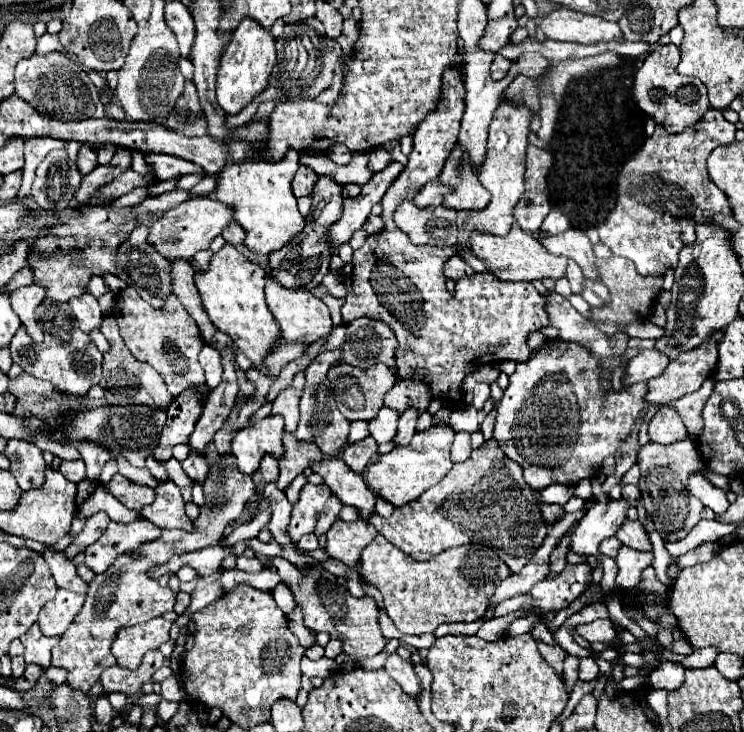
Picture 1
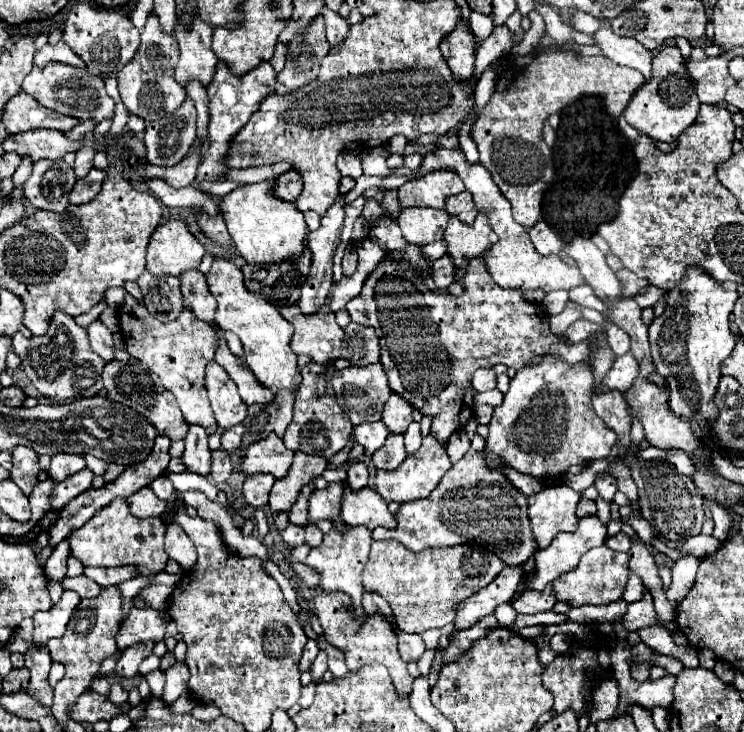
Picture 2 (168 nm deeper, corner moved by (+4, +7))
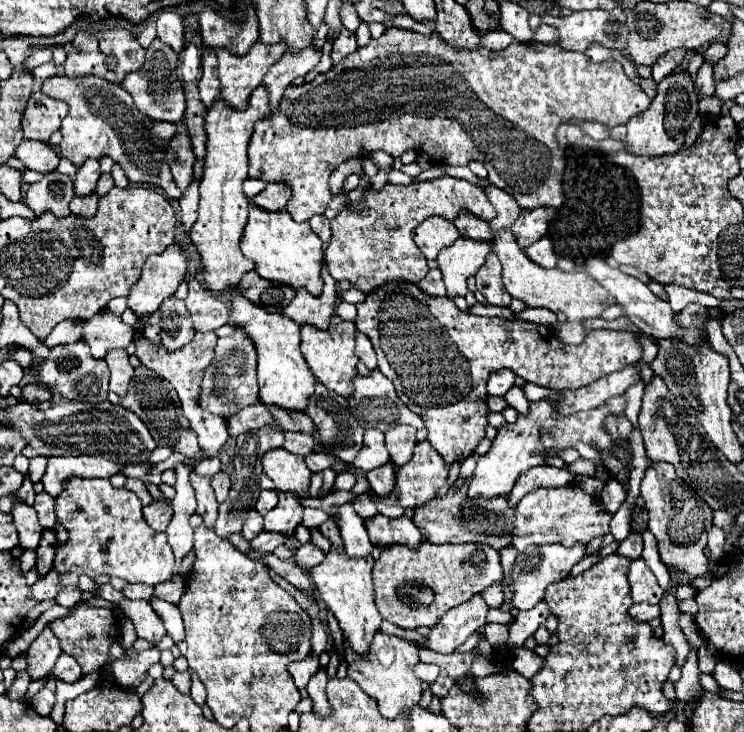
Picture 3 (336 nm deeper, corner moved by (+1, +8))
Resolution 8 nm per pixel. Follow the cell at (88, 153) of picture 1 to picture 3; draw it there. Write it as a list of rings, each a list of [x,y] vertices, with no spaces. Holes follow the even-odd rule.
[[[87,159],[87,163],[83,163],[83,167],[75,175],[75,195],[79,195],[79,197],[91,195],[95,191],[95,185],[97,185],[99,177],[101,177],[99,161],[97,159]]]

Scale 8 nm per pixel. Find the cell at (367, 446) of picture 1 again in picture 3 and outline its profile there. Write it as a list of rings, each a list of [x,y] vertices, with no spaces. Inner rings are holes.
[[[359,495],[353,507],[355,507],[355,513],[359,517],[363,517],[363,519],[371,519],[371,515],[377,515],[379,513],[379,509],[375,507],[375,503],[371,501],[369,495]]]

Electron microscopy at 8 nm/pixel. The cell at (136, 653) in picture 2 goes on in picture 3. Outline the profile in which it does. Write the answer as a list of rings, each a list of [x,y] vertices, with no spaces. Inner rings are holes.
[[[109,583],[101,587],[101,597],[111,601],[111,603],[115,603],[123,611],[123,615],[133,621],[135,631],[137,631],[137,635],[141,639],[159,643],[165,637],[167,631],[163,627],[163,621],[155,613],[155,609],[151,607],[149,601],[127,599],[121,591],[113,589]]]

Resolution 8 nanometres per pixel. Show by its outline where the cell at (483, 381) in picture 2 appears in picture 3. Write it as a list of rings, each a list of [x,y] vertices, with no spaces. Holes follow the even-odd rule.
[[[507,369],[495,371],[495,375],[491,375],[491,379],[489,379],[489,383],[487,383],[489,395],[499,395],[499,397],[503,397],[503,395],[515,385],[515,379],[517,379],[517,375],[515,375],[513,371],[507,371]]]

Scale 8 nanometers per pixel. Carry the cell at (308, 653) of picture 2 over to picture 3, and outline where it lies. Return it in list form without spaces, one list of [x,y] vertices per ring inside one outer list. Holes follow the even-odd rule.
[[[309,655],[303,661],[297,661],[291,665],[291,675],[293,675],[293,681],[299,691],[307,687],[309,679],[317,673],[317,669],[319,669],[319,657],[315,657],[315,655]]]

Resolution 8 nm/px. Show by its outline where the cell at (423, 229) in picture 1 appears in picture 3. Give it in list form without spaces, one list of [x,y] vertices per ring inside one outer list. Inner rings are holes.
[[[429,217],[413,231],[413,235],[423,257],[435,259],[443,247],[451,247],[457,241],[459,231],[443,217]]]

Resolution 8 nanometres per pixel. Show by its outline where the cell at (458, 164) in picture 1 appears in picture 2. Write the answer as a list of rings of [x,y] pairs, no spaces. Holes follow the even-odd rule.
[[[460,192],[460,194],[450,196],[446,200],[446,210],[454,216],[460,216],[460,220],[464,220],[466,224],[472,224],[472,220],[478,214],[478,208],[476,208],[476,204],[468,192]]]

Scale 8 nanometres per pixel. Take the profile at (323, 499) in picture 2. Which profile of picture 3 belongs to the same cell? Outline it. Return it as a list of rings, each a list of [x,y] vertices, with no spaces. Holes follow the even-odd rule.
[[[351,503],[339,505],[337,509],[339,509],[339,529],[341,529],[345,553],[355,559],[369,557],[373,545],[369,541],[365,521],[359,515],[355,515],[355,509]]]

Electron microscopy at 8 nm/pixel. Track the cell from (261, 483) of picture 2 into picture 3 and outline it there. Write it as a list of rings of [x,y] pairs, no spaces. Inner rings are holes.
[[[263,491],[263,493],[259,495],[257,503],[255,503],[255,509],[257,509],[261,515],[265,515],[267,511],[271,511],[271,509],[275,507],[275,503],[277,503],[277,491]]]

